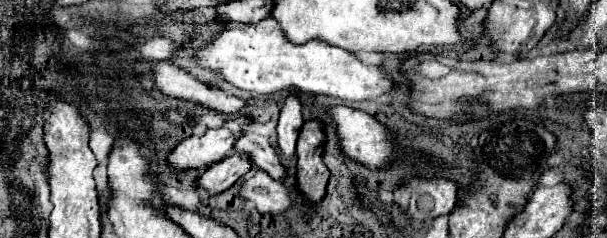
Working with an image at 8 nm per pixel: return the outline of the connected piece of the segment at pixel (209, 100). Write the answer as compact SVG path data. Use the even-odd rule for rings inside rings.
M171 61L155 63L153 71L155 83L165 95L189 99L221 113L239 113L245 107L243 99L227 97L219 87L193 79L185 69L173 67Z

